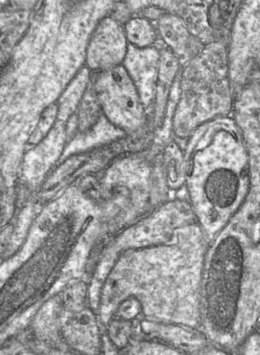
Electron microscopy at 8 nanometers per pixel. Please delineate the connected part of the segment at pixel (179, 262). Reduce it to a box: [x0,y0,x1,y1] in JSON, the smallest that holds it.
[99,222,209,328]

